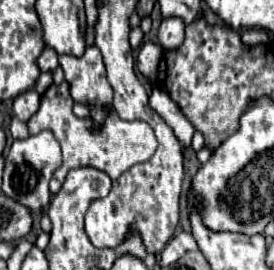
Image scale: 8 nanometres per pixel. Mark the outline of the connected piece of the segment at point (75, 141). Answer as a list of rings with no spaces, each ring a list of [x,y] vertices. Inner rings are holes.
[[[66,81],[62,85],[50,85],[48,91],[42,95],[42,103],[40,103],[40,109],[32,115],[32,119],[28,121],[28,131],[34,133],[34,129],[50,129],[56,137],[56,141],[60,143],[62,147],[62,165],[56,169],[52,181],[50,181],[50,191],[52,193],[58,193],[58,189],[62,187],[62,181],[66,177],[66,173],[70,169],[76,169],[76,167],[94,167],[94,169],[100,169],[104,173],[108,173],[108,177],[114,181],[118,179],[124,171],[128,171],[132,165],[136,163],[144,163],[146,159],[150,159],[158,147],[158,141],[156,141],[156,135],[152,131],[152,127],[144,121],[122,121],[116,111],[112,109],[106,123],[104,123],[104,129],[98,131],[98,133],[92,133],[92,121],[86,117],[86,119],[78,119],[74,113],[72,113],[72,97],[68,93],[68,85]]]

